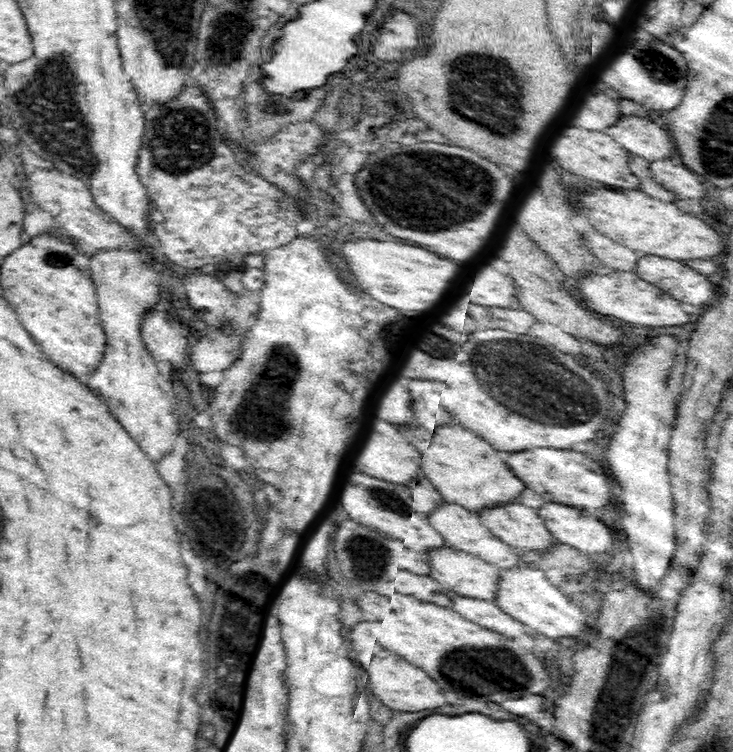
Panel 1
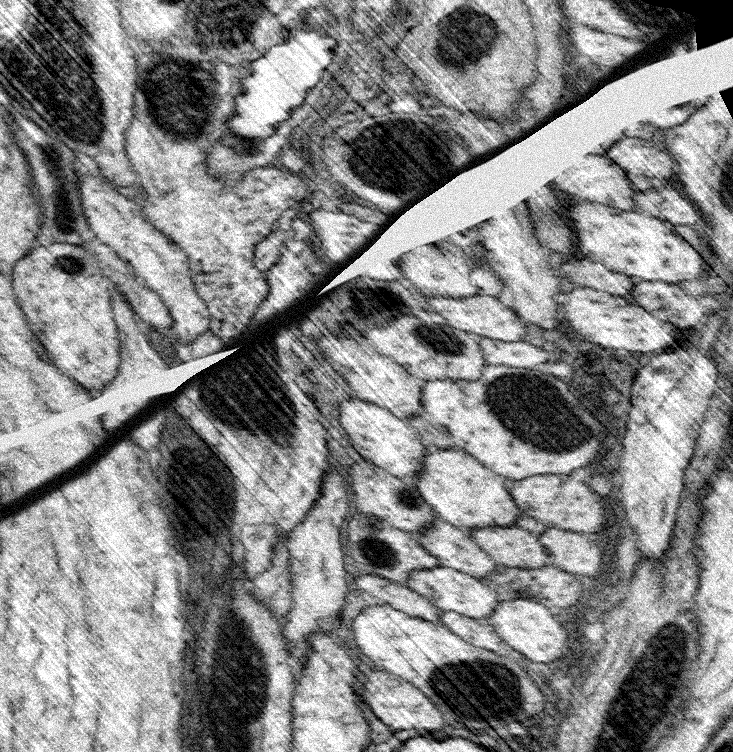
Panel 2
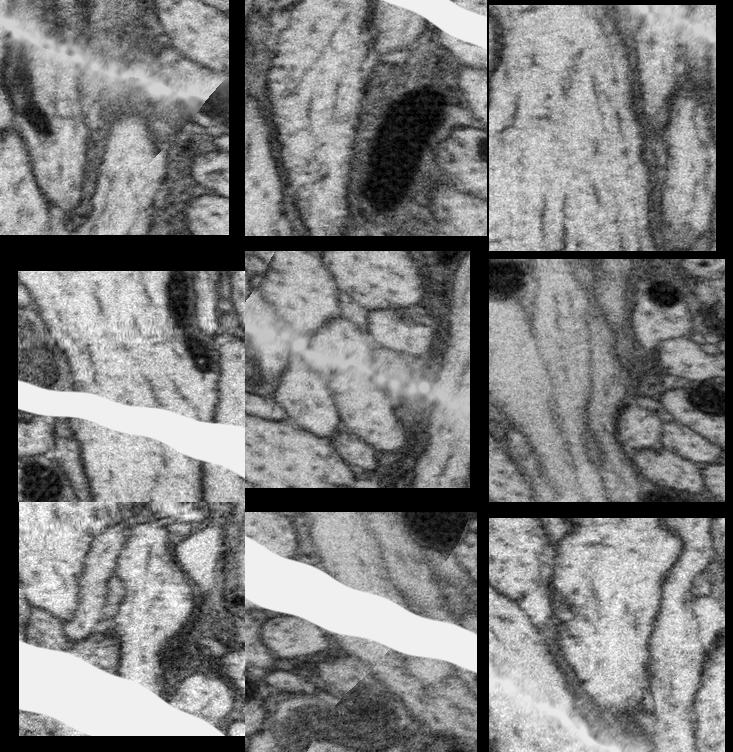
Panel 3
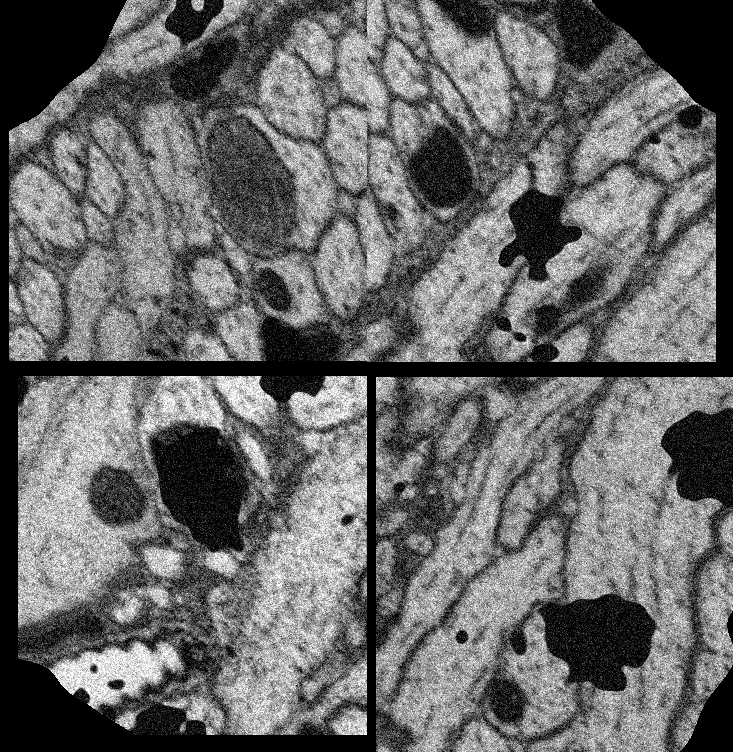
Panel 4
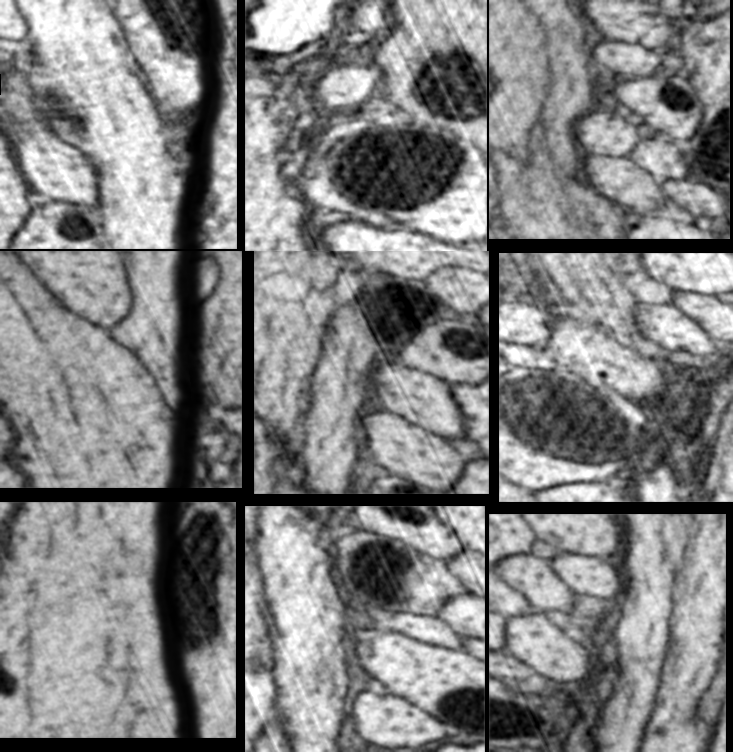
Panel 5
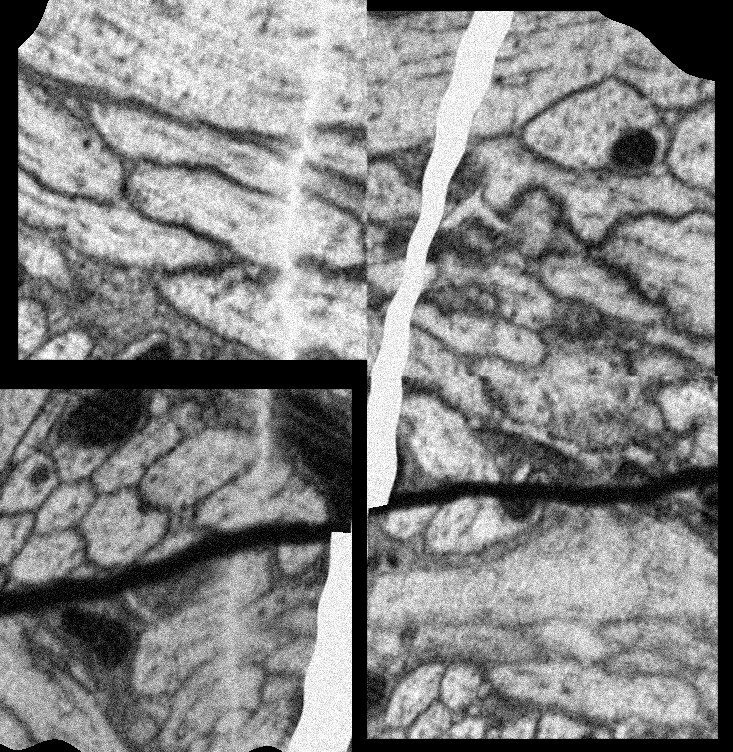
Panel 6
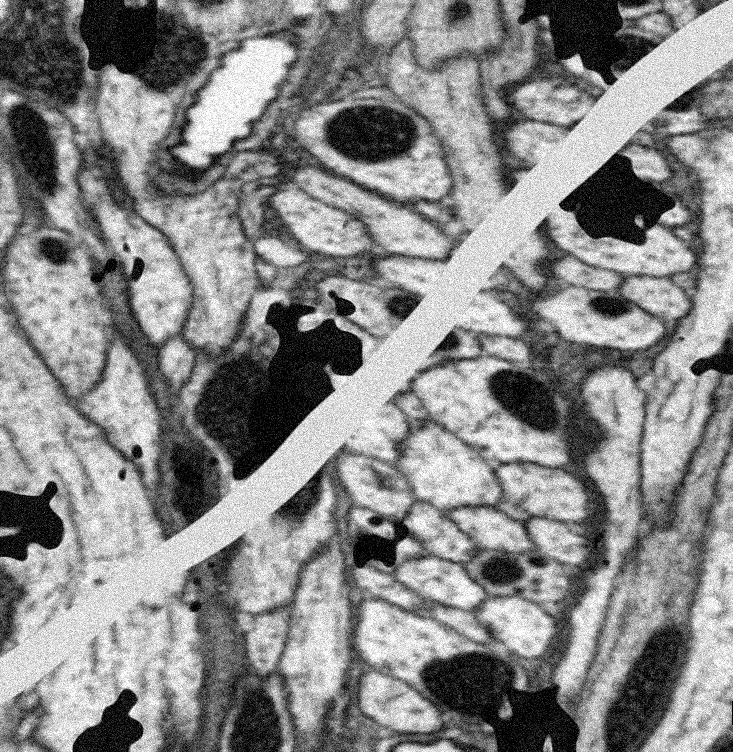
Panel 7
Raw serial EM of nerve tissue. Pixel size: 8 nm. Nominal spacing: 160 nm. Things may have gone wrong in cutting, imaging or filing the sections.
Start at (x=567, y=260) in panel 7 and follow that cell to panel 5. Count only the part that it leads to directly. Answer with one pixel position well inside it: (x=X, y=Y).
(x=651, y=291)

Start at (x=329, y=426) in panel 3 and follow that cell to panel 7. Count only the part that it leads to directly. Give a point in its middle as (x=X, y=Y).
(x=442, y=583)

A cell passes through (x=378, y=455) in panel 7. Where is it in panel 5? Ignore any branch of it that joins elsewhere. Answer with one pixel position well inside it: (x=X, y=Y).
(x=411, y=453)

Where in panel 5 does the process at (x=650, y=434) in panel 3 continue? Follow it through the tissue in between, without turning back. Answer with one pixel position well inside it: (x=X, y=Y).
(x=604, y=134)

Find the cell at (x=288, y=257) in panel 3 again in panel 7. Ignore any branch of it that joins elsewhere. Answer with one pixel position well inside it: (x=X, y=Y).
(x=442, y=470)

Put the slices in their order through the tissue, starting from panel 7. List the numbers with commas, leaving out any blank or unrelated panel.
7, 2, 1, 5, 4, 6, 3

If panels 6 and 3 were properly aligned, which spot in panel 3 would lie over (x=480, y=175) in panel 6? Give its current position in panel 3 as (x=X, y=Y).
(x=583, y=633)

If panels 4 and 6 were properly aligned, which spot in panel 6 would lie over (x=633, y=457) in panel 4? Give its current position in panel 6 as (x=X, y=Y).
(x=349, y=83)

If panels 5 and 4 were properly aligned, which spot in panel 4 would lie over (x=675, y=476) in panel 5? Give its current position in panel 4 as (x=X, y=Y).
(x=211, y=84)

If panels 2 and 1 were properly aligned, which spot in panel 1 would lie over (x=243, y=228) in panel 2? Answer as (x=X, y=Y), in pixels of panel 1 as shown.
(x=244, y=244)

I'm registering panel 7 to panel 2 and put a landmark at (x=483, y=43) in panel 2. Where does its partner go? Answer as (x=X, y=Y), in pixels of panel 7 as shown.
(x=469, y=34)

